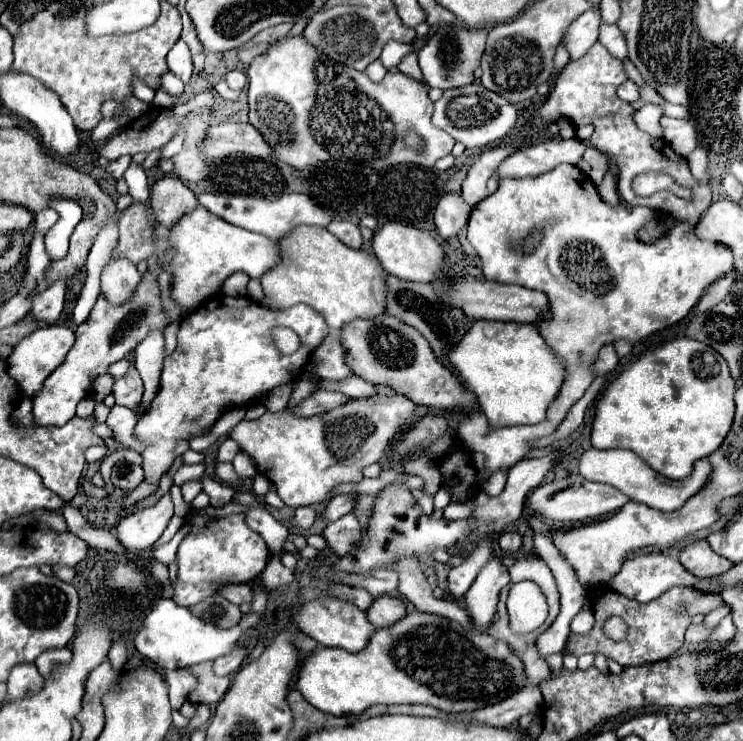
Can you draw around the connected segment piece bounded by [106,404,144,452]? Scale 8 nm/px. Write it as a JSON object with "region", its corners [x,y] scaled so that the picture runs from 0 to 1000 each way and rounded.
{"region":[[[156,545],[148,553],[148,561],[145,561],[143,572],[151,578],[153,591],[159,596],[164,596],[167,602],[172,602],[172,605],[178,605],[183,610],[191,610],[194,607],[194,599],[183,596],[183,591],[178,588],[180,575],[183,575],[183,561],[180,561],[180,556],[175,551],[167,551],[167,548],[159,548]]]}

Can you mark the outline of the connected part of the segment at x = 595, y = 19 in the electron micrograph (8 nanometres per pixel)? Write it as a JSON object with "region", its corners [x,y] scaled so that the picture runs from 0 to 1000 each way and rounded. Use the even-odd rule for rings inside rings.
{"region":[[[791,13],[781,19],[756,46],[756,62],[764,67],[767,81],[783,78],[791,65],[805,54],[808,35],[808,13]]]}

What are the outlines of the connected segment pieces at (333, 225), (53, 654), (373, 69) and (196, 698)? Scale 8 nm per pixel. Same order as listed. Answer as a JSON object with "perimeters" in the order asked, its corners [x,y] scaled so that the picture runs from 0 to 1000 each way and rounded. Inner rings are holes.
{"perimeters":[[[[444,300],[441,310],[447,316],[452,316],[452,321],[458,327],[463,327],[468,335],[485,335],[487,332],[487,318],[485,318],[485,308],[476,305],[474,300]]],[[[81,874],[81,877],[59,877],[59,883],[54,883],[51,888],[51,907],[57,912],[65,912],[67,904],[78,896],[78,893],[92,893],[94,891],[94,874]]],[[[503,81],[503,84],[501,84],[490,97],[493,97],[493,103],[495,103],[498,108],[511,111],[511,108],[520,103],[520,97],[522,97],[522,94],[514,89],[514,84],[511,84],[511,81]]],[[[272,893],[253,901],[266,923],[253,937],[253,947],[258,950],[291,950],[310,926],[310,912],[291,912],[285,904],[285,893]]]]}

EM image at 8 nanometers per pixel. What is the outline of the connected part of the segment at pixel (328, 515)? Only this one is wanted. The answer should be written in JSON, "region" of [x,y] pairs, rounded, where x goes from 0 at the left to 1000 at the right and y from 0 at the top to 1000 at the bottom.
{"region":[[[450,669],[441,677],[441,683],[439,683],[436,694],[433,694],[433,702],[436,704],[450,704],[450,702],[460,699],[463,694],[474,691],[474,686],[476,686],[476,675],[471,669]]]}

